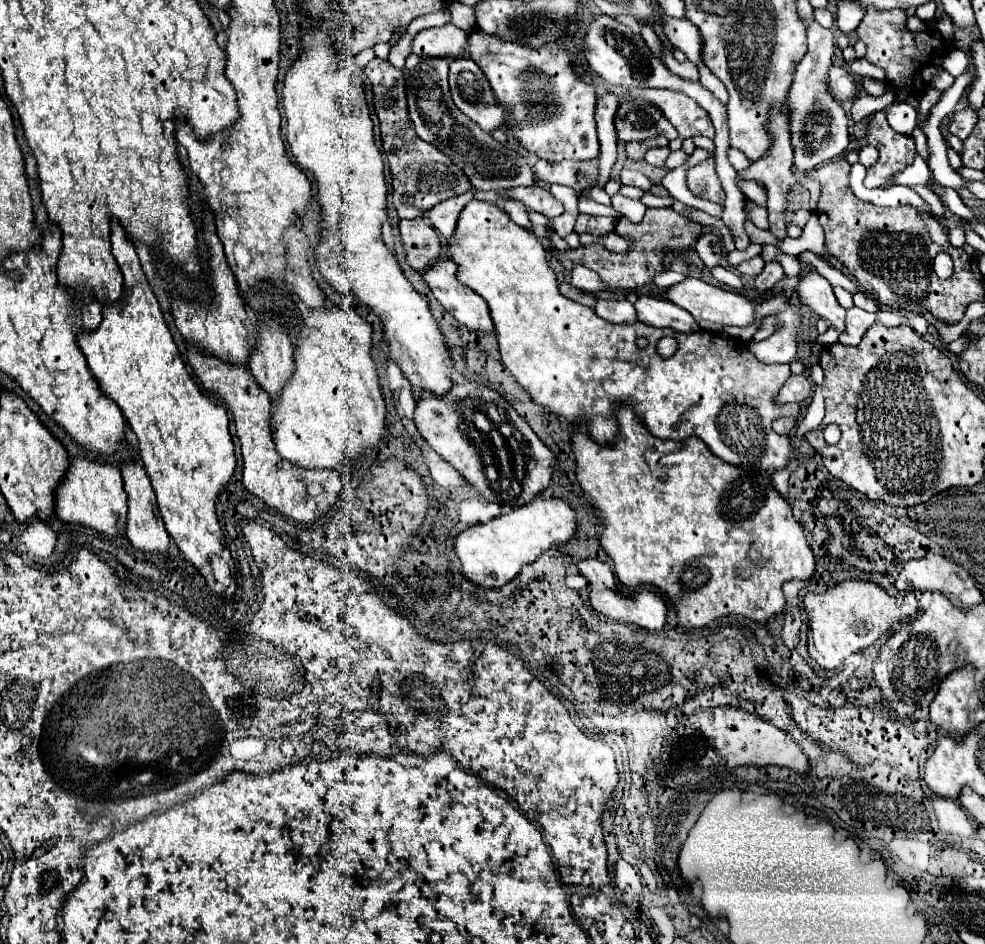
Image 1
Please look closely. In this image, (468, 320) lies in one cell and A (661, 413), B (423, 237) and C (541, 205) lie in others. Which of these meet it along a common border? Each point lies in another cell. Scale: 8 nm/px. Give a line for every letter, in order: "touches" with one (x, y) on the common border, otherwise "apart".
A: touches (473, 291)
B: touches (431, 265)
C: apart

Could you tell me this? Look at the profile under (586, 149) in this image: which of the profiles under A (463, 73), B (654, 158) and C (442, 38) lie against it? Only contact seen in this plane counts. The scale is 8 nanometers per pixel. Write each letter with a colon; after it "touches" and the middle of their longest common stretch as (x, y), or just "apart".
A: touches (490, 87)
B: apart
C: touches (467, 43)

